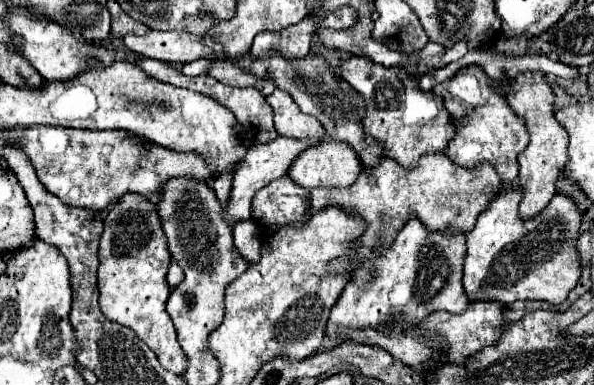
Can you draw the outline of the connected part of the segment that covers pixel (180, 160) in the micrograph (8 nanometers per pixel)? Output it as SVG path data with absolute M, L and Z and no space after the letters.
M34 125L34 127L28 127L24 131L24 139L18 141L18 149L22 149L28 155L28 159L32 161L32 165L36 169L40 183L52 195L62 199L66 205L86 207L86 209L94 209L94 211L108 207L114 199L120 199L126 193L140 193L144 197L148 197L152 203L158 203L162 185L170 177L190 175L190 177L196 177L196 179L202 179L202 181L210 179L210 169L202 161L202 157L198 157L194 153L176 153L176 151L164 149L164 147L154 145L154 143L148 143L144 147L144 145L140 145L140 141L136 137L130 137L128 131L120 131L120 129L114 129L114 131L82 131L82 129Z

